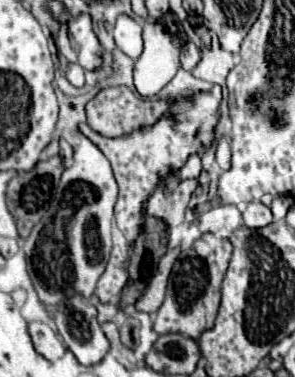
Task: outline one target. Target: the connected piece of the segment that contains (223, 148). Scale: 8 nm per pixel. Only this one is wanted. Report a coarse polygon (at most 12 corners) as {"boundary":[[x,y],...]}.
{"boundary":[[219,138],[217,162],[223,170],[229,168],[229,142]]}

